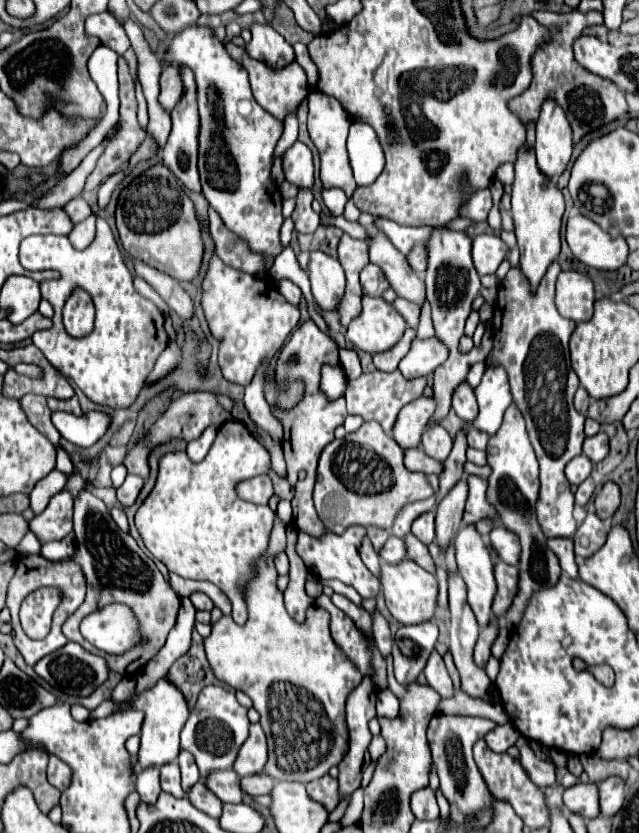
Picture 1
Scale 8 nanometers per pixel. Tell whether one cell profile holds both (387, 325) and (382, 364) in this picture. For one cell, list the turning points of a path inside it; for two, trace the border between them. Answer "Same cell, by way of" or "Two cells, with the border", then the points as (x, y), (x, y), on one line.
Two cells, with the border (373, 355), (391, 350), (392, 346), (395, 346), (400, 341), (407, 327)

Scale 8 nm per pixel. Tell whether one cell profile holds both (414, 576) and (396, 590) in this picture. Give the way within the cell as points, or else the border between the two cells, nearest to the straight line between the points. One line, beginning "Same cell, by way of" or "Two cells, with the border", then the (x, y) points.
Same cell, by way of (405, 585)

